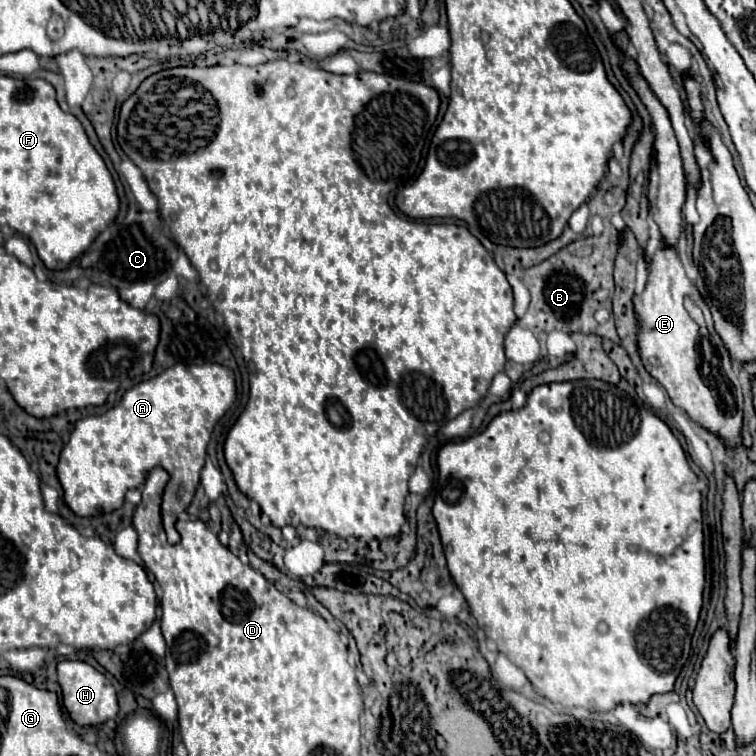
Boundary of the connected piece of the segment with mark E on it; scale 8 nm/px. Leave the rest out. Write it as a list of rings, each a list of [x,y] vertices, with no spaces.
[[[662,247],[656,251],[656,255],[650,259],[648,265],[648,283],[644,293],[638,297],[634,297],[634,307],[636,307],[636,315],[638,315],[638,323],[640,323],[640,353],[642,353],[642,363],[646,367],[646,371],[668,391],[672,403],[680,409],[684,409],[692,421],[696,421],[700,427],[704,427],[708,433],[720,437],[720,441],[730,447],[736,449],[742,443],[742,415],[744,415],[744,401],[742,401],[742,391],[740,391],[740,381],[738,381],[738,373],[734,371],[734,365],[730,363],[730,359],[726,359],[726,349],[722,347],[722,339],[718,339],[718,333],[714,331],[712,325],[712,315],[710,309],[706,307],[706,303],[702,303],[702,313],[704,313],[704,321],[706,321],[706,329],[708,329],[708,339],[700,341],[700,327],[696,321],[692,321],[692,317],[688,315],[686,307],[684,307],[684,297],[700,297],[696,287],[690,285],[682,261],[678,255],[662,255]]]

